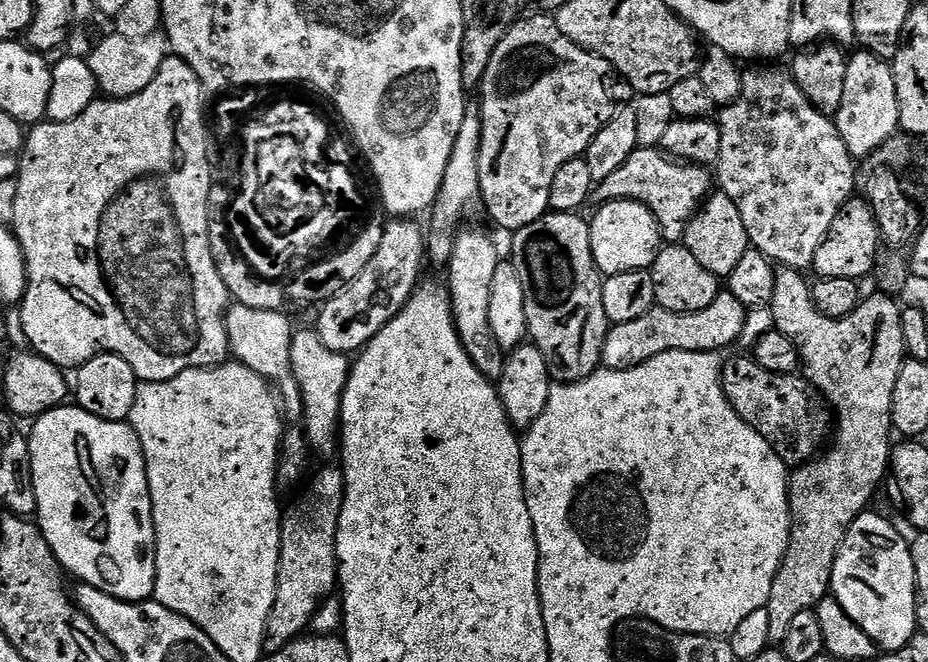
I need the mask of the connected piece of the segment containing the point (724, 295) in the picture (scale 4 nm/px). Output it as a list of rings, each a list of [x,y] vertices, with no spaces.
[[[721,290],[718,298],[706,306],[706,310],[698,310],[694,314],[674,314],[670,310],[651,308],[642,318],[634,318],[634,322],[622,322],[609,327],[600,363],[607,371],[630,370],[634,366],[642,366],[650,358],[658,358],[658,354],[667,352],[719,352],[723,353],[733,343],[739,341],[742,330],[746,326],[746,318],[750,309],[742,306],[734,294]]]

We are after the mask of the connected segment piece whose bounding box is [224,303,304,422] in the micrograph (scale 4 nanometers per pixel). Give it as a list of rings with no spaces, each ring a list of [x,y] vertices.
[[[233,303],[227,309],[224,325],[228,331],[228,347],[231,355],[239,363],[271,382],[282,401],[283,415],[289,421],[300,422],[304,419],[304,403],[290,370],[290,342],[294,325],[284,315],[283,311],[250,310],[250,306]]]

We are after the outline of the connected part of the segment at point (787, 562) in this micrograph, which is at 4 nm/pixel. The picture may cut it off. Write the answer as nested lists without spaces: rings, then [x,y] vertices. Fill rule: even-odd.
[[[783,266],[777,267],[775,271],[774,296],[770,305],[775,331],[786,334],[786,338],[790,338],[794,342],[794,346],[800,355],[804,379],[812,385],[813,389],[815,389],[825,401],[827,401],[831,411],[835,413],[834,439],[815,458],[809,460],[806,464],[799,465],[788,478],[788,505],[790,506],[790,514],[792,515],[792,533],[790,534],[790,542],[788,543],[788,549],[784,555],[784,560],[780,563],[778,574],[770,586],[770,598],[768,599],[767,606],[768,613],[770,614],[770,638],[772,639],[773,645],[780,646],[784,643],[784,639],[786,638],[786,626],[790,626],[790,621],[798,614],[802,614],[802,610],[815,609],[816,605],[823,602],[825,596],[829,595],[832,586],[832,567],[836,561],[838,550],[842,546],[842,542],[846,538],[850,526],[857,520],[860,513],[871,505],[868,503],[871,502],[872,495],[876,492],[876,487],[878,487],[883,480],[885,483],[886,477],[889,475],[892,449],[894,447],[894,439],[892,440],[892,436],[894,437],[894,429],[892,426],[892,395],[894,394],[894,386],[898,382],[898,374],[904,365],[906,353],[904,350],[904,339],[902,338],[902,318],[900,317],[902,308],[901,305],[896,305],[897,301],[893,299],[893,297],[887,294],[875,294],[876,296],[865,295],[863,299],[861,299],[860,305],[857,306],[849,316],[842,318],[841,320],[831,320],[830,318],[826,318],[826,314],[822,314],[814,306],[810,280],[807,280],[807,278],[804,277],[807,275],[805,275],[803,271]]]

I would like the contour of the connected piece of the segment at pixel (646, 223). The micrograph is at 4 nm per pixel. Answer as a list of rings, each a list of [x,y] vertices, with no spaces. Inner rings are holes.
[[[610,200],[599,205],[593,216],[590,216],[588,230],[590,232],[590,246],[596,268],[601,277],[622,274],[626,270],[648,270],[651,269],[657,252],[662,247],[660,228],[656,225],[656,219],[650,210],[633,200]]]

